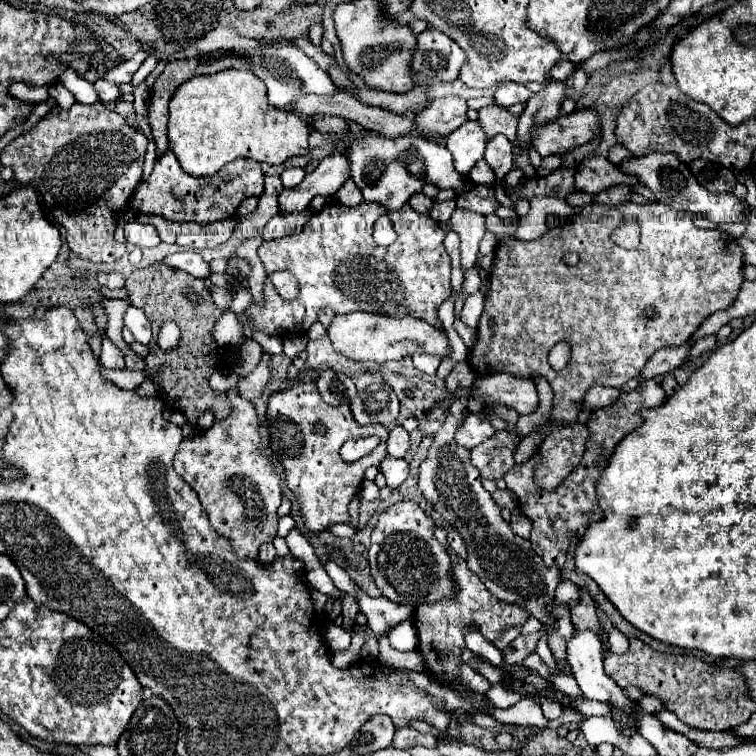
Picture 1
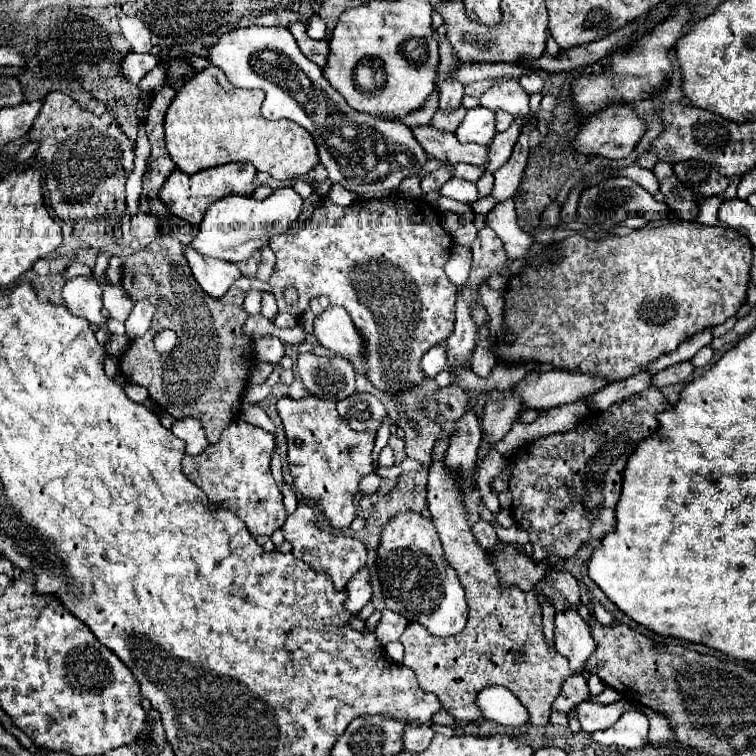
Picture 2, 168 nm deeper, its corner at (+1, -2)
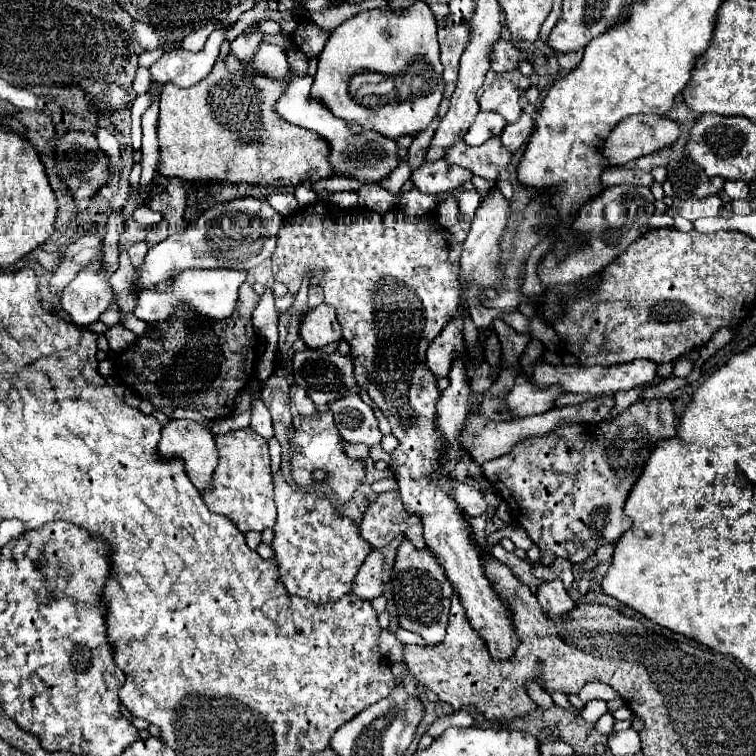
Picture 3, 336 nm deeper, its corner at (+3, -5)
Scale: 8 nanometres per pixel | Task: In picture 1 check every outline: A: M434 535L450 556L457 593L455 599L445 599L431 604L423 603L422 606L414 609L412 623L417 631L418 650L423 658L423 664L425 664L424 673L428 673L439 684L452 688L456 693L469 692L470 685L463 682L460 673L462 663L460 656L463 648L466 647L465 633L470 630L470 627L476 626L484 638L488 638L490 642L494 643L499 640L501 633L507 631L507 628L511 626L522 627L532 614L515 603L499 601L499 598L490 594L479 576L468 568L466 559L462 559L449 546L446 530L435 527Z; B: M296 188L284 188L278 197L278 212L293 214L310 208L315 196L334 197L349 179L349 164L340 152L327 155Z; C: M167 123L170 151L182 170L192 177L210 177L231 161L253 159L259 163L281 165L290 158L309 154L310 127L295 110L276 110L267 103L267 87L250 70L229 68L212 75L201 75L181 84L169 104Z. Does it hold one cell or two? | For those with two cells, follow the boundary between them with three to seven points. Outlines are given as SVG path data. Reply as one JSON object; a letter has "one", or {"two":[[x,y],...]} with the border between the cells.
{"A":"one","B":"one","C":"one"}

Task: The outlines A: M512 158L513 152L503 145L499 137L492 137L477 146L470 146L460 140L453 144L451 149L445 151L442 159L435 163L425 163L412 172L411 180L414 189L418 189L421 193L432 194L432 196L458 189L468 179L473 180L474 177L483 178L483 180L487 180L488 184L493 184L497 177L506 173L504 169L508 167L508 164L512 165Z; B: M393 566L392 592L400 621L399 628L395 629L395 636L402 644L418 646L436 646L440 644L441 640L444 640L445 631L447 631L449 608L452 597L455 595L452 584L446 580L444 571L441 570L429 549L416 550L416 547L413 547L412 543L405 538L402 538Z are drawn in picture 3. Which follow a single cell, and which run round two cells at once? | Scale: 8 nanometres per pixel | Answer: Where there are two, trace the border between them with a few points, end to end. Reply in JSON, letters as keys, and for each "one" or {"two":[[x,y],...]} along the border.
{"A":{"two":[[443,158],[467,168],[474,176]]},"B":{"two":[[399,628],[416,632],[427,644]]}}

